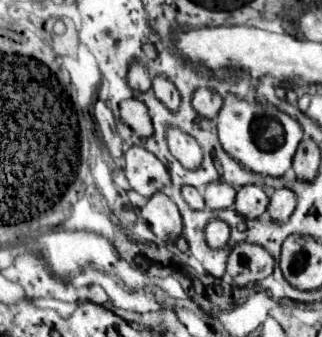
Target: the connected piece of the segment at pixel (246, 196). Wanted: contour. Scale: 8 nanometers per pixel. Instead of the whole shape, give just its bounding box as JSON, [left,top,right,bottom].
[234,185,268,217]

